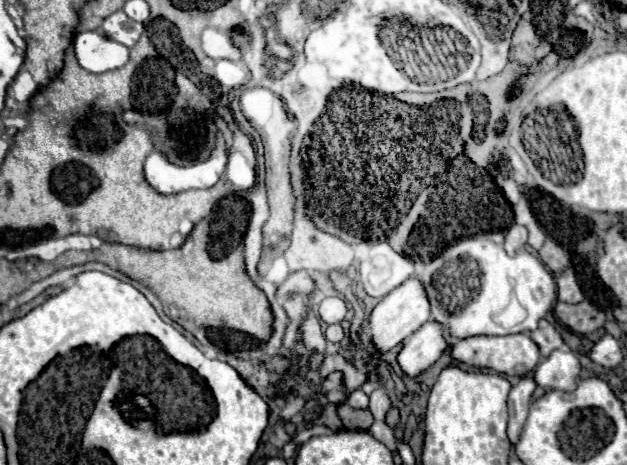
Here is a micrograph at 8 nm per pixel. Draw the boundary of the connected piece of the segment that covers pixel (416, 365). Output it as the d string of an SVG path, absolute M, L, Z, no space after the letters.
M428 321L416 333L412 333L412 337L404 341L396 357L404 375L418 377L422 371L432 367L440 359L442 351L448 347L444 335L446 329L436 321Z

